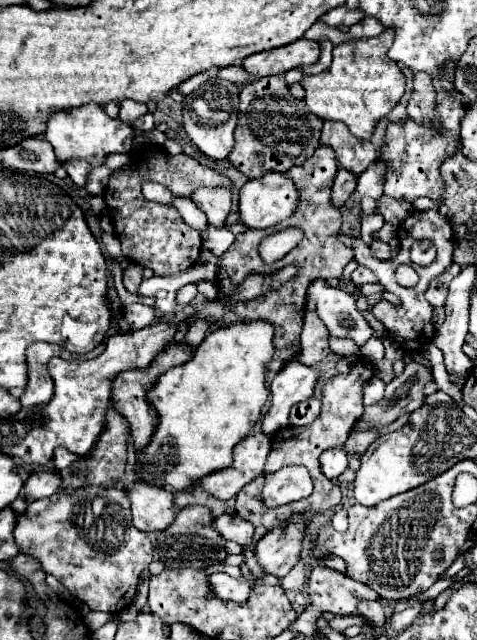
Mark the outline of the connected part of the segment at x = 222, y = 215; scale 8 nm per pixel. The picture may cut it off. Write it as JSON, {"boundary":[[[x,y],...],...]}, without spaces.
{"boundary":[[[222,187],[214,189],[198,189],[192,193],[192,201],[196,203],[198,209],[202,209],[210,221],[210,225],[222,229],[226,227],[226,219],[232,209],[232,193]]]}

